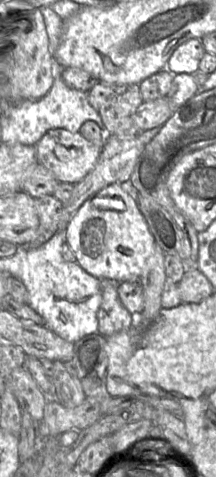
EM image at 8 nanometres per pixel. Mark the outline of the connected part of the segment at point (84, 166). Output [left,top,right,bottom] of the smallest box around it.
[34,128,102,185]

